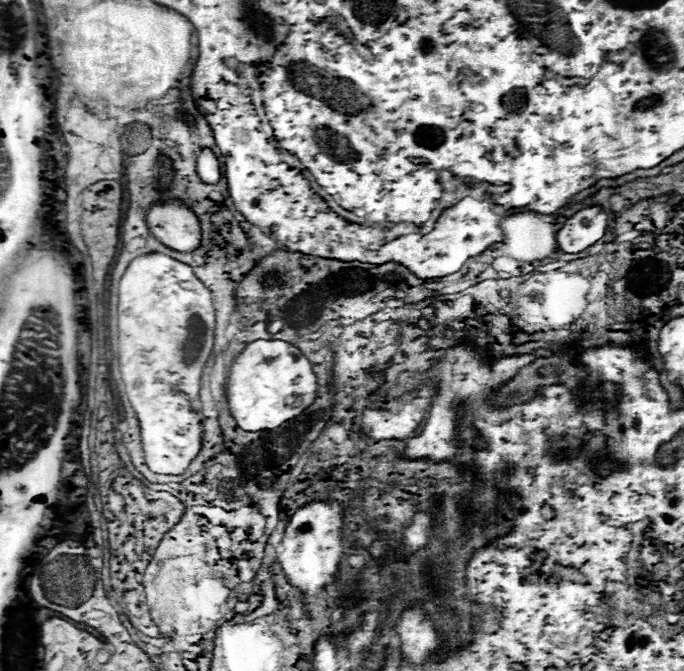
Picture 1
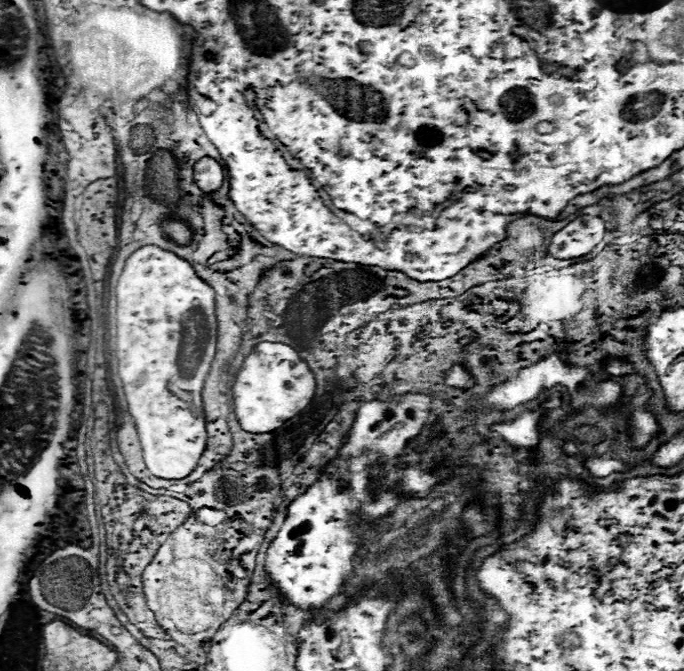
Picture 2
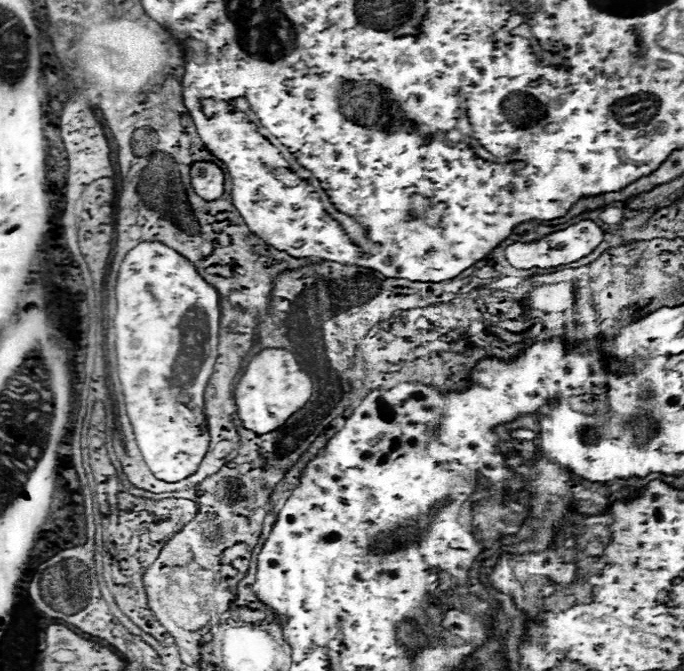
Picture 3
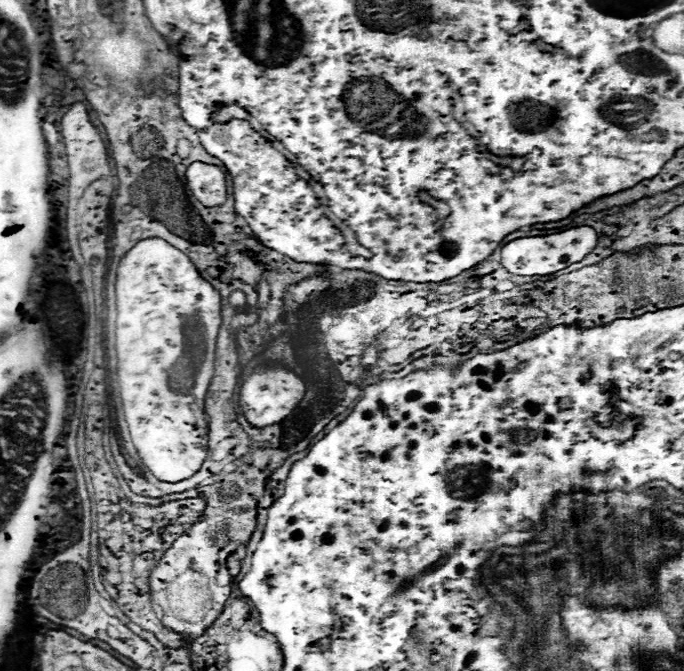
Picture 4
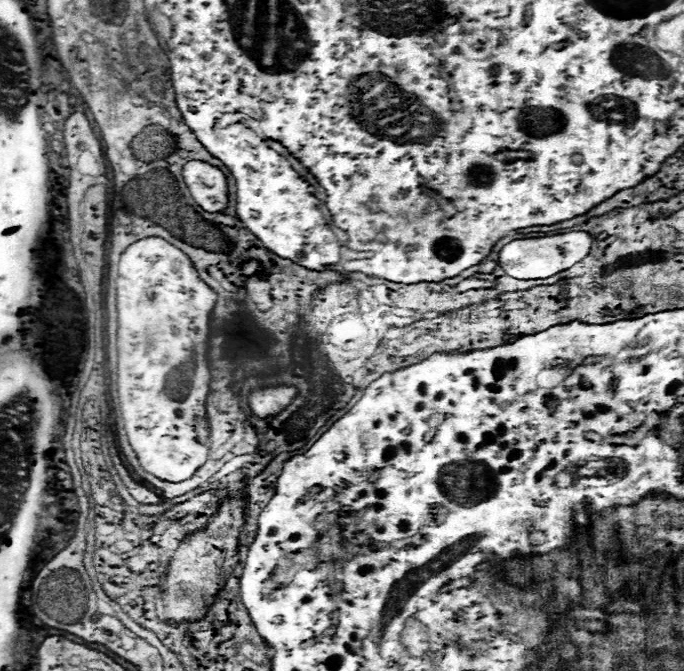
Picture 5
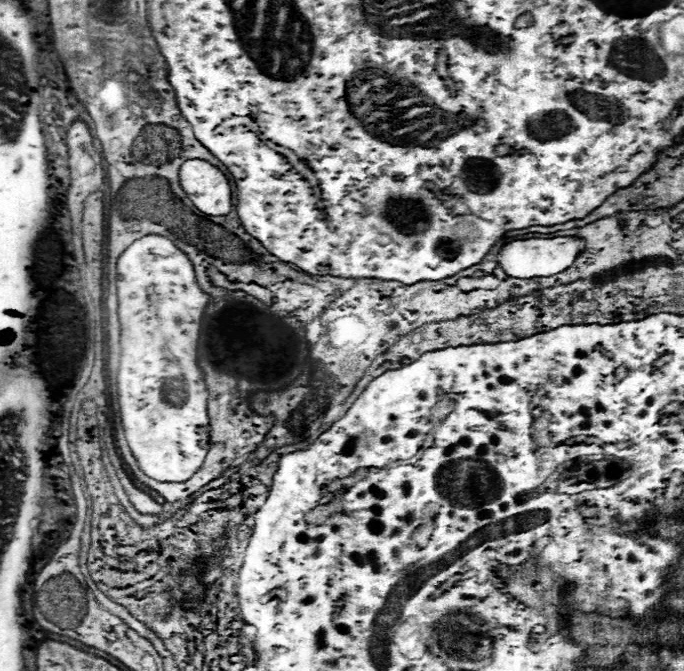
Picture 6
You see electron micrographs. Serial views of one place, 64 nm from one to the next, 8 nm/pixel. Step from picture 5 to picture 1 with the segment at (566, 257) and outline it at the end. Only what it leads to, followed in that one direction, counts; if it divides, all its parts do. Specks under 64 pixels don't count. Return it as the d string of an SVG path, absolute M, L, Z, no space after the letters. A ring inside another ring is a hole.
M588 206L566 220L564 228L558 230L556 242L562 252L582 252L598 242L608 228L608 214L602 206Z

